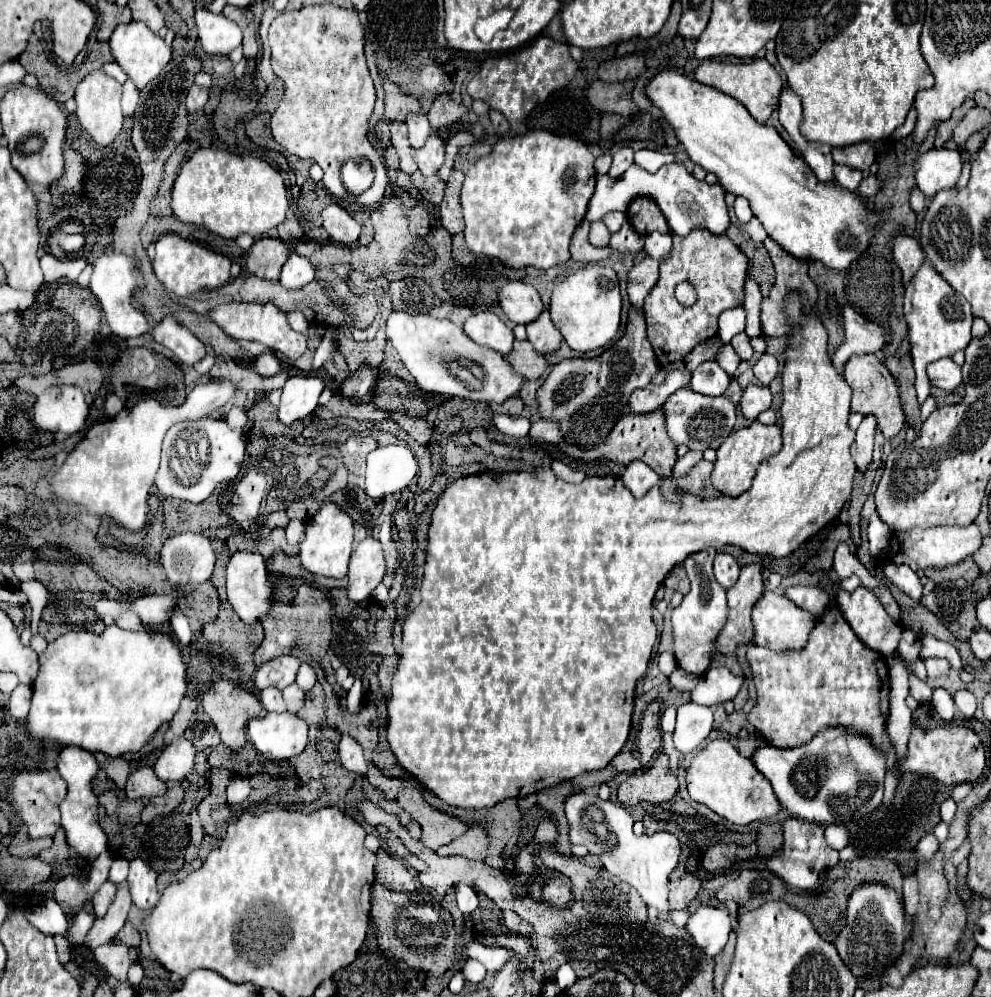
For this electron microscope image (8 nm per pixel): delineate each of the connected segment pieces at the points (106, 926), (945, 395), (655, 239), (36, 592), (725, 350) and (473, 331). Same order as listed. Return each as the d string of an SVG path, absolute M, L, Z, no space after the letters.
M118 888L118 896L112 902L112 906L108 908L106 916L96 918L92 928L88 930L86 946L90 950L96 950L98 946L112 942L114 936L118 934L118 930L124 926L130 906L132 906L132 900L130 900L130 894L128 894L128 888Z
M960 386L956 392L942 392L938 388L932 388L932 396L936 396L938 406L950 406L950 404L958 404L964 400L964 388Z
M652 232L650 236L646 236L646 244L644 250L650 258L662 262L670 256L672 250L672 236L670 234L660 234L660 232Z
M30 580L30 582L22 582L22 592L26 592L28 600L30 600L30 606L32 606L32 620L30 628L32 635L38 634L38 626L41 621L42 608L46 606L48 602L48 590L42 582L38 580Z
M724 344L724 346L722 346L722 354L720 354L720 358L718 358L718 364L720 364L730 376L734 376L740 360L738 360L738 356L734 354L734 350L732 350L730 344Z
M480 312L466 320L464 332L480 346L488 346L502 356L512 350L512 330L494 314L494 312Z

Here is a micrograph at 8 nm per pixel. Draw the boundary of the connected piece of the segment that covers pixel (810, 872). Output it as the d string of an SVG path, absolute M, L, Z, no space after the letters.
M788 818L782 826L784 826L784 846L782 846L782 856L776 856L776 860L774 860L776 874L780 874L780 878L784 878L784 882L790 888L814 890L818 886L818 874L822 870L826 870L826 868L834 868L840 862L838 850L832 850L824 842L824 832L814 822L804 822L804 820L798 820L798 818Z

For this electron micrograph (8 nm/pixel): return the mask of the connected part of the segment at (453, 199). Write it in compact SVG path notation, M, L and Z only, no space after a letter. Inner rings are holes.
M452 170L450 180L446 182L444 200L440 204L440 222L452 236L458 232L464 232L464 218L462 218L462 206L460 206L462 182L464 182L464 174L460 170Z

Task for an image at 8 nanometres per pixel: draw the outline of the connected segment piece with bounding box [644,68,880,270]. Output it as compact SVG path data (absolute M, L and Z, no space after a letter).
M672 68L662 70L662 72L658 72L654 78L650 78L648 84L646 84L646 88L644 88L644 94L648 96L648 100L652 102L652 106L656 106L656 108L662 112L662 122L668 124L668 126L674 130L678 142L684 146L684 150L686 150L686 154L690 156L690 160L692 160L694 164L702 166L706 172L714 172L714 174L718 176L718 182L726 188L726 192L732 192L732 194L736 194L736 196L744 196L744 198L750 202L754 216L764 224L768 236L774 238L774 242L778 242L786 252L790 252L790 254L796 256L798 260L820 260L820 262L822 262L824 266L828 266L828 268L846 270L846 268L862 254L862 250L868 248L870 238L872 238L872 234L874 234L874 226L876 226L880 220L878 220L874 214L866 212L866 206L864 206L864 202L858 198L858 194L846 192L844 188L838 188L838 184L822 184L822 182L814 176L814 172L812 172L810 168L806 168L806 162L804 162L802 158L794 156L792 148L782 140L782 136L776 132L776 128L758 124L758 122L750 116L750 112L748 112L738 100L730 98L730 96L724 94L724 92L718 92L718 90L712 88L712 86L700 84L700 82L696 82L696 80L690 80L688 76L684 76L684 74L680 74L678 70L672 70Z

